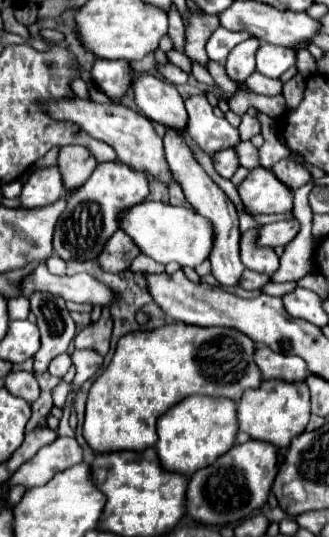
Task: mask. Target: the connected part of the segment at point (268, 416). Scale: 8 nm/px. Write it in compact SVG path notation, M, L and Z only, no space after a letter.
M264 380L258 390L246 390L238 404L238 426L252 440L264 440L280 450L286 450L290 440L300 436L310 420L310 394L304 382L268 382Z

